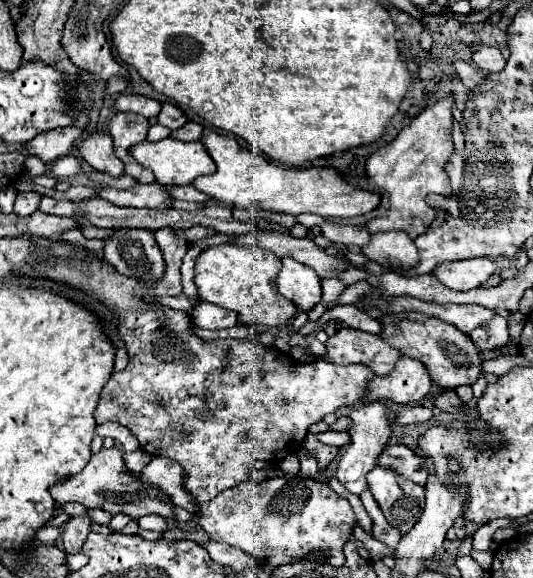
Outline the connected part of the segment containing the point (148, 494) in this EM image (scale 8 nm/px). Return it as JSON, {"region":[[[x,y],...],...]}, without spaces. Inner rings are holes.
{"region":[[[113,446],[113,448],[101,448],[101,452],[93,454],[87,466],[79,472],[73,474],[71,478],[65,478],[63,482],[55,484],[55,494],[51,494],[55,500],[55,508],[65,504],[65,502],[79,502],[85,504],[87,508],[103,508],[111,514],[127,514],[135,520],[139,520],[145,514],[159,514],[163,518],[171,518],[173,510],[167,498],[161,498],[163,492],[159,492],[155,486],[145,484],[139,478],[133,478],[129,470],[123,464],[123,452]]]}

